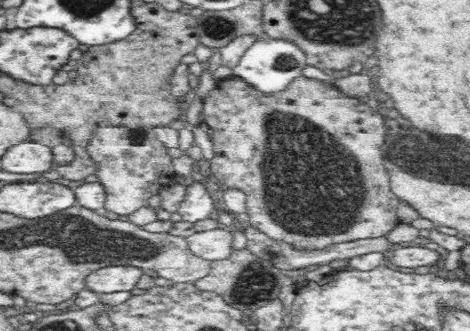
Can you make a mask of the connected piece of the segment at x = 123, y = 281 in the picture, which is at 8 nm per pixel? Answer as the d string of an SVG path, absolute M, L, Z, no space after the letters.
M108 265L107 268L99 268L87 276L87 289L98 295L111 292L130 292L136 288L136 284L143 275L139 266L132 265Z

